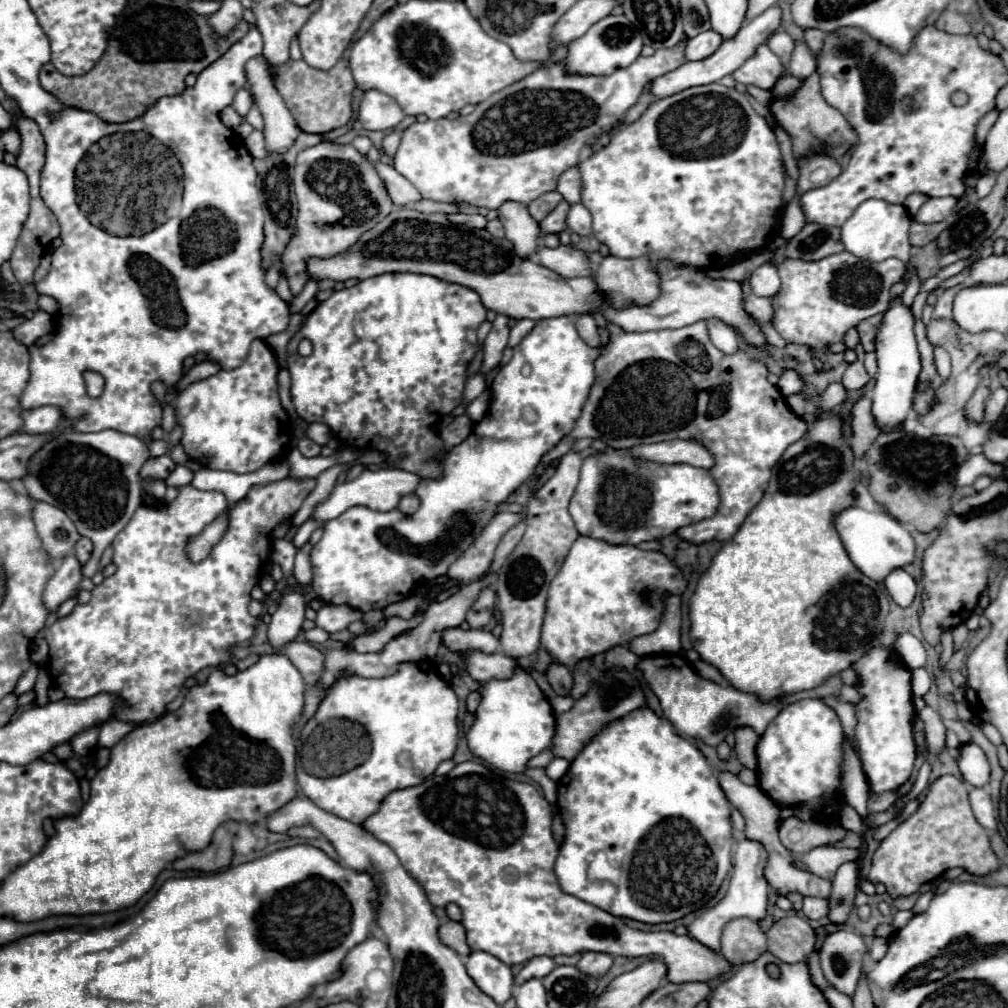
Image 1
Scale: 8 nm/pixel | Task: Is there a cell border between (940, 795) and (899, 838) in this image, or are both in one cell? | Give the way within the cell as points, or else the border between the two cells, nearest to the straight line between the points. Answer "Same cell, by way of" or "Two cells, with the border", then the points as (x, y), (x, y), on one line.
Same cell, by way of (920, 815)

